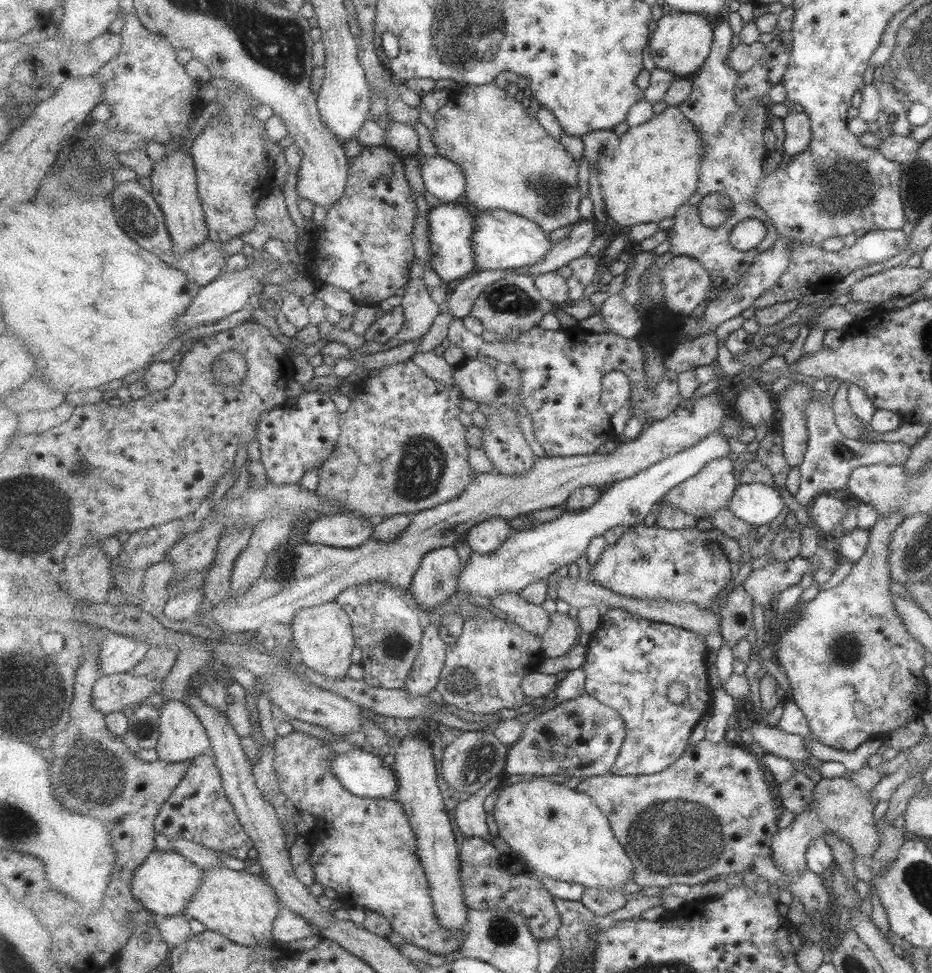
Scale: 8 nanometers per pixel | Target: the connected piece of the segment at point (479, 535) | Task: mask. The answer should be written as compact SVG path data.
M491 518L478 523L469 530L465 541L474 552L479 554L491 554L512 535L512 528L507 518Z

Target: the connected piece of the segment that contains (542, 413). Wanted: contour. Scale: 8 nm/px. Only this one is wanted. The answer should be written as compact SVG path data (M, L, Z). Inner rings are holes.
M453 319L449 324L449 343L460 346L467 358L479 359L491 357L499 363L514 364L519 369L522 378L520 386L523 406L532 417L532 430L536 441L544 449L547 457L572 457L595 454L601 444L607 440L618 441L622 439L613 430L611 425L611 415L605 410L602 403L602 382L603 377L611 371L623 371L635 384L639 384L637 396L645 396L647 371L645 369L645 353L637 339L622 338L614 333L595 334L595 344L587 346L585 342L593 340L589 334L581 334L581 342L575 344L567 332L558 330L543 330L543 328L533 328L518 341L501 341L499 343L484 342L481 336L474 336L463 327L461 319Z

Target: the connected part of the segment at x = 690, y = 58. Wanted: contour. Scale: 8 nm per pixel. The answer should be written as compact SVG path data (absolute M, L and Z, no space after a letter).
M672 11L654 25L650 38L650 56L655 66L673 71L681 78L691 78L712 53L715 22L701 13Z

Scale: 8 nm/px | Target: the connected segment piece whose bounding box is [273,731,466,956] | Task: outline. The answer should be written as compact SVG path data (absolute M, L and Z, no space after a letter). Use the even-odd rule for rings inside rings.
M293 731L287 736L275 736L274 748L276 755L274 756L273 768L275 768L277 771L279 786L281 787L283 794L285 794L287 799L289 799L289 801L295 805L298 811L313 813L315 817L315 824L312 831L305 835L307 842L311 844L313 849L309 856L309 862L314 871L313 882L315 884L320 884L326 892L336 896L347 906L358 905L362 908L366 908L381 914L390 923L391 930L399 934L405 940L405 942L409 944L425 949L433 955L446 956L447 954L455 954L457 951L460 951L461 946L465 944L466 932L452 934L452 936L449 937L448 932L446 932L446 930L444 930L444 928L438 924L433 906L430 882L424 866L422 865L421 859L419 858L417 837L415 831L413 830L412 823L409 821L409 815L405 813L405 807L393 799L386 800L379 798L361 798L356 794L349 792L349 790L347 790L344 787L344 784L340 781L340 778L333 771L331 771L332 760L334 760L334 756L338 754L338 752L335 751L338 749L338 747L336 747L334 744L329 744L329 742L318 740L317 738L313 738L313 736L309 736L309 734L303 734L303 732Z

